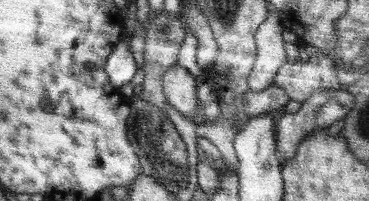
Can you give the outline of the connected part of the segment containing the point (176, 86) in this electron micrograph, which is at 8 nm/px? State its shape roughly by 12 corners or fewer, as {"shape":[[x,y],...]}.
{"shape":[[171,66],[161,79],[167,102],[199,120],[195,76]]}

